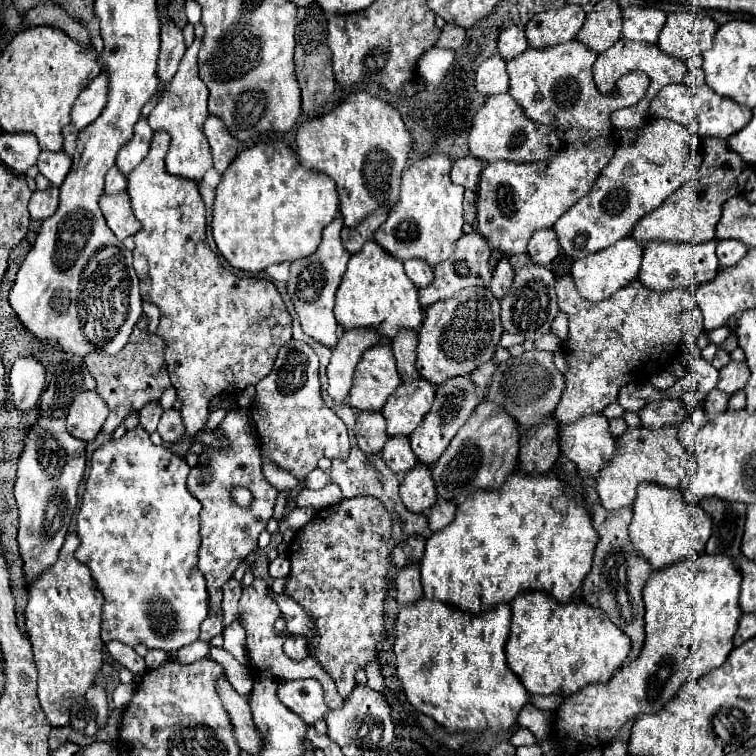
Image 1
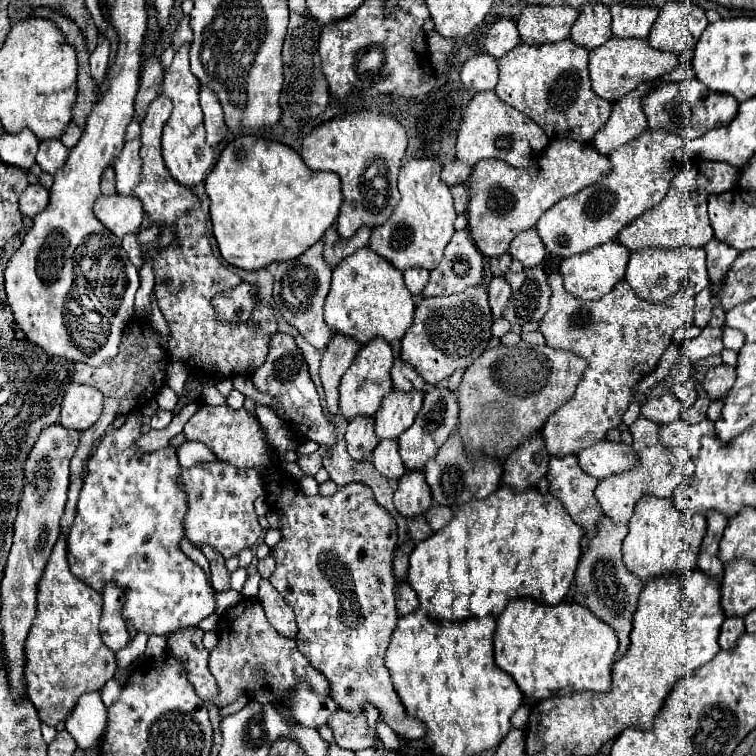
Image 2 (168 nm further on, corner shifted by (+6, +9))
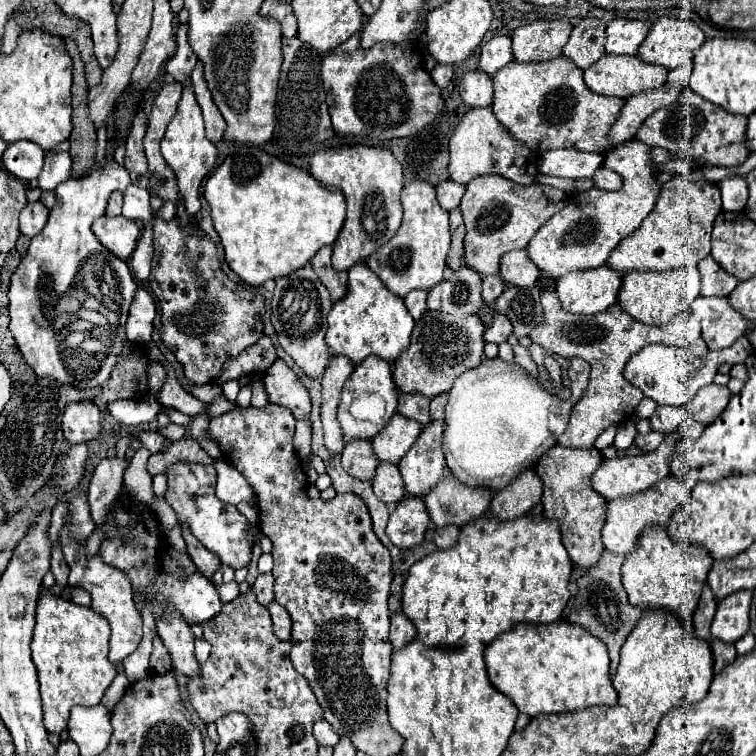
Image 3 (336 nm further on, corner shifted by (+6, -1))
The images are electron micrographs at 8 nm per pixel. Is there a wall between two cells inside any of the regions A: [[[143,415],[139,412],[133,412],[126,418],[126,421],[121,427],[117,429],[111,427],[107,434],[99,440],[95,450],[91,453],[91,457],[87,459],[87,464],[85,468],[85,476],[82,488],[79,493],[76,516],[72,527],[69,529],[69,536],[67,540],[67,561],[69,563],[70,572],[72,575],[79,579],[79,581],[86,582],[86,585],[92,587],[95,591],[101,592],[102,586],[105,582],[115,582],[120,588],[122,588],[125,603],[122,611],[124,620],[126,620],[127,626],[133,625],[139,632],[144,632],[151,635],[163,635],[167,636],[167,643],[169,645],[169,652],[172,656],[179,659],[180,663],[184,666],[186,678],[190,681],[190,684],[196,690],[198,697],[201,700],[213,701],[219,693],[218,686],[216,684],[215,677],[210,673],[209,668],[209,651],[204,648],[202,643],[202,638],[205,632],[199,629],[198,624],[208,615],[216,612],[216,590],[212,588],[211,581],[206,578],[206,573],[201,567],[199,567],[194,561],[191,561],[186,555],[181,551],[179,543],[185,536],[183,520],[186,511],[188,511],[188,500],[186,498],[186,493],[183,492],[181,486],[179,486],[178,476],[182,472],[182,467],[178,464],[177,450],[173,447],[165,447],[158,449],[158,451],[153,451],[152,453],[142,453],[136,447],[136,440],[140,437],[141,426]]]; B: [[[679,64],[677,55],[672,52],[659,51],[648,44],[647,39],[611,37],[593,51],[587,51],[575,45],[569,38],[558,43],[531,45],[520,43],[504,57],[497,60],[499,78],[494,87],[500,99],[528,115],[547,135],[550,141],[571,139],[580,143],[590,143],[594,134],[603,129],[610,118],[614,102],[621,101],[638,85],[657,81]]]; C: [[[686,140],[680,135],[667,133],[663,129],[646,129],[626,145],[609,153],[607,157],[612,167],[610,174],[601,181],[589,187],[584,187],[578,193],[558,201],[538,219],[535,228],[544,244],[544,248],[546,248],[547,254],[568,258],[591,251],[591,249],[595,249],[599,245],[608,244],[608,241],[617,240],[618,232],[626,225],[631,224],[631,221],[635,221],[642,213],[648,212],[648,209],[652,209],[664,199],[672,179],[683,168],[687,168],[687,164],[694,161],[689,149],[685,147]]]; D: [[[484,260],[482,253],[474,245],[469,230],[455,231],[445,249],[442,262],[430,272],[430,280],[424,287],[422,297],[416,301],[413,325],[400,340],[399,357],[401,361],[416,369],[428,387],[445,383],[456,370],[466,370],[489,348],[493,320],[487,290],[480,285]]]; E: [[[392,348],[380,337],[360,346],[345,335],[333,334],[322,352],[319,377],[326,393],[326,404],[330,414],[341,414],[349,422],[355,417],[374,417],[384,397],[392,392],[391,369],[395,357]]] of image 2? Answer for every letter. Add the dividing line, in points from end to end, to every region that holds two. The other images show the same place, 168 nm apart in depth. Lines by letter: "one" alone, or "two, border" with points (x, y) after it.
A: two, border (196, 626), (179, 627), (166, 635)
B: two, border (589, 52), (586, 63), (591, 89), (612, 104)
C: one
D: two, border (479, 284), (470, 286), (462, 292), (455, 294), (422, 297)
E: two, border (361, 346), (341, 375), (338, 383), (339, 413)

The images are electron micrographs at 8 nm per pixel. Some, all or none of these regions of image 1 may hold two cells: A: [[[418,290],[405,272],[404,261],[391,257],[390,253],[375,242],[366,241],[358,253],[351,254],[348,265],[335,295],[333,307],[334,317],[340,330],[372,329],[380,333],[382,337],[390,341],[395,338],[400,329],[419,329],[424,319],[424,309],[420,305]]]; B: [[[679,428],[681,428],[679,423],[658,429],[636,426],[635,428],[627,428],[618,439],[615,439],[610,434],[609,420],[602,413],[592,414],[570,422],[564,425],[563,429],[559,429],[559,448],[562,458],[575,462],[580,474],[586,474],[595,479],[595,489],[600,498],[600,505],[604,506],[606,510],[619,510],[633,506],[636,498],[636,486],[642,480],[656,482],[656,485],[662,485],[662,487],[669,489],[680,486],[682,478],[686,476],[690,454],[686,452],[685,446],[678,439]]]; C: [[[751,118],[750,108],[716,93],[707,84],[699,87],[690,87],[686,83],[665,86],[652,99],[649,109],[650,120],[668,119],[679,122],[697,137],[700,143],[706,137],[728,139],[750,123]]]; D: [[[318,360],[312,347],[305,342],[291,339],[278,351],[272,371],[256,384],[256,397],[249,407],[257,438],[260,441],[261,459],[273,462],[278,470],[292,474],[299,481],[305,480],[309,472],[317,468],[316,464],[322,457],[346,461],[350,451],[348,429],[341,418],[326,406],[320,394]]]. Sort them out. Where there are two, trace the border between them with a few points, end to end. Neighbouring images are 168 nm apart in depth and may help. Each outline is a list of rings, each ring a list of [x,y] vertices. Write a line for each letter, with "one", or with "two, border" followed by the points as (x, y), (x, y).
A: one
B: two, border (617, 439), (613, 454), (599, 470), (595, 479)
C: one
D: one

